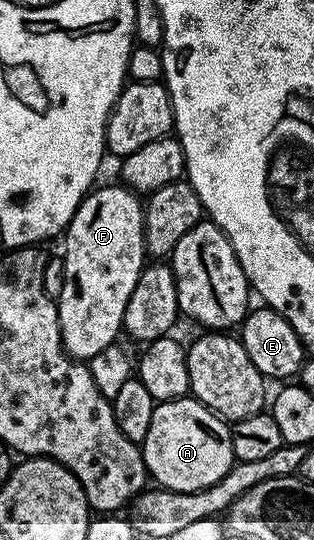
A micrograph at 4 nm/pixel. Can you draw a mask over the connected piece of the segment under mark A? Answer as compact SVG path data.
M194 397L171 399L167 403L156 402L153 421L149 421L149 433L141 445L143 460L147 466L148 476L155 479L160 488L169 491L200 491L213 481L221 481L229 473L232 463L236 462L231 444L231 427L219 416Z

